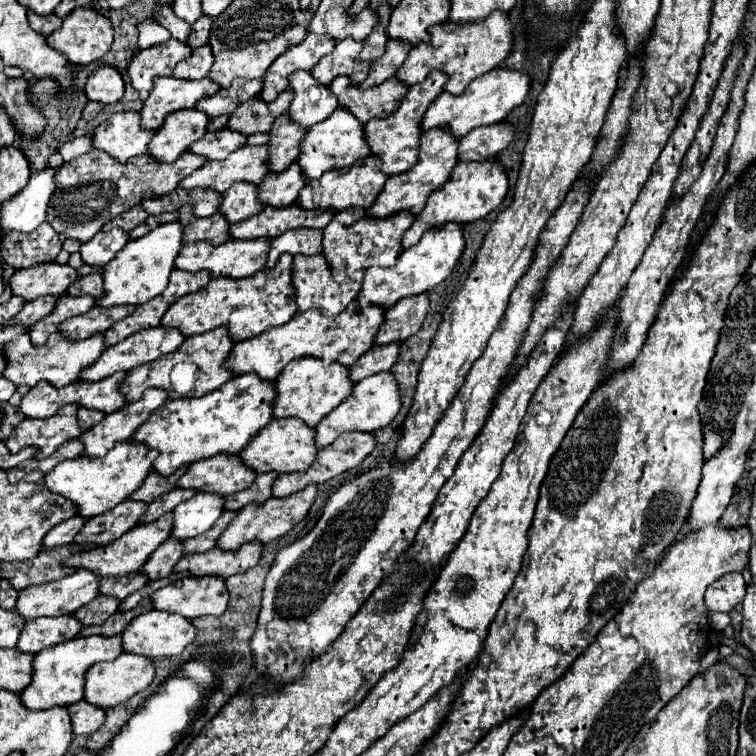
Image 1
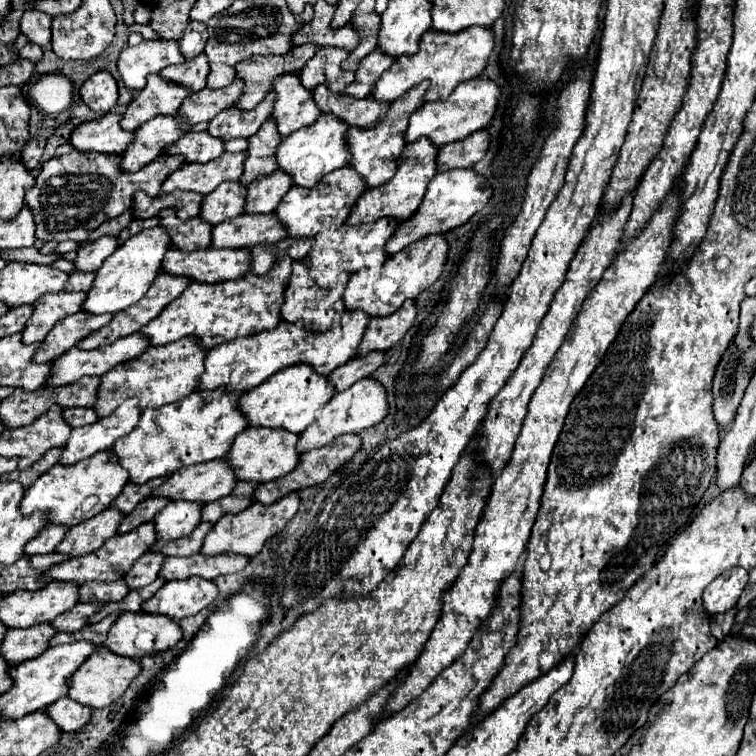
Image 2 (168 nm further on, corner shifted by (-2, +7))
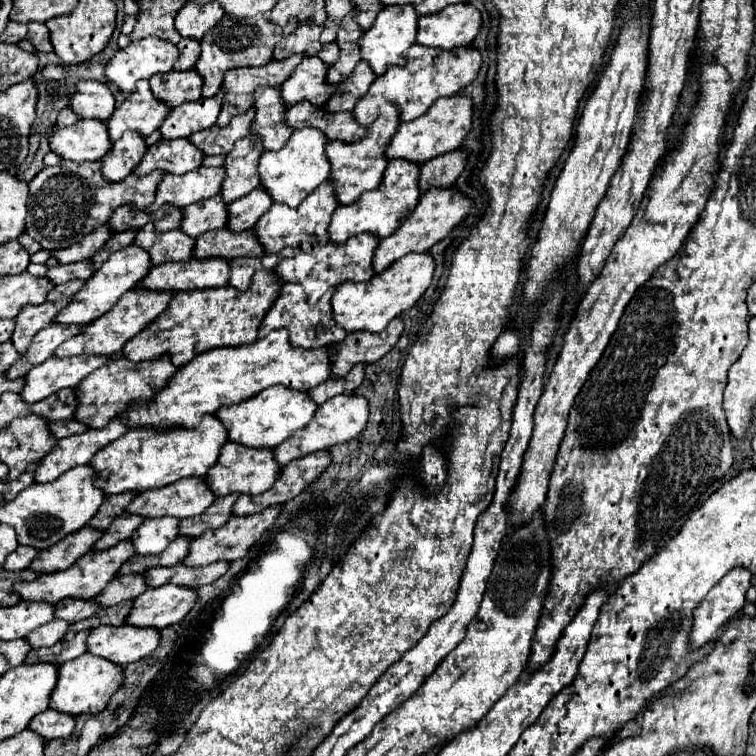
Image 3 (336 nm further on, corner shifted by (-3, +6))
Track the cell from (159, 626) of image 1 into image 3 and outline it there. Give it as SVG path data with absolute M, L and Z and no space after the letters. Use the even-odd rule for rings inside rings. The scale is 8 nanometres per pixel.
M97 626L89 630L87 652L117 666L137 662L151 654L159 644L159 630L135 626Z

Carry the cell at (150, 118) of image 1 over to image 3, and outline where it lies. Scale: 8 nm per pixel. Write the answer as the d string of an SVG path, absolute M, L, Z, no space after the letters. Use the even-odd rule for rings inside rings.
M141 80L137 82L135 92L131 92L107 120L109 138L111 142L115 142L121 138L125 130L133 130L141 136L149 136L161 126L167 114L169 110L159 106L159 102L153 100L153 94L149 94L149 82Z

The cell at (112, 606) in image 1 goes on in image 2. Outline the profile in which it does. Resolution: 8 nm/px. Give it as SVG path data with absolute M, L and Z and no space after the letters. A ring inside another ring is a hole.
M76 603L70 611L62 613L60 617L56 617L56 621L52 621L52 625L58 629L58 631L76 631L76 629L82 629L88 619L98 613L104 605L102 603Z

